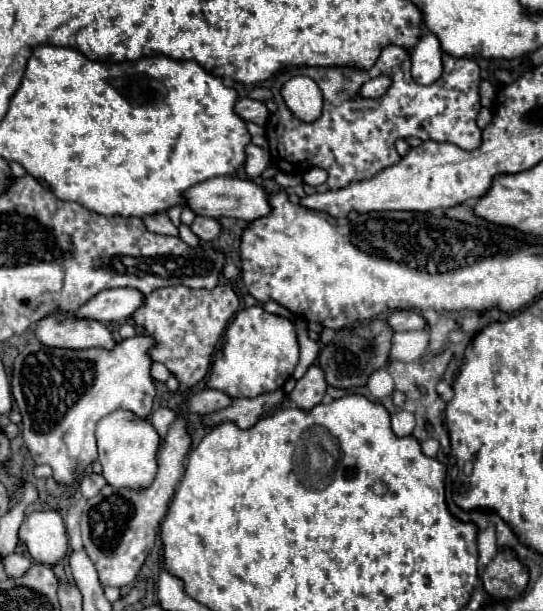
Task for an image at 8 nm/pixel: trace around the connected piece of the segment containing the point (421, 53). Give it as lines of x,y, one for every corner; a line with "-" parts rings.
432,32
424,34
412,50
412,78
418,84
432,84
442,74
442,48

